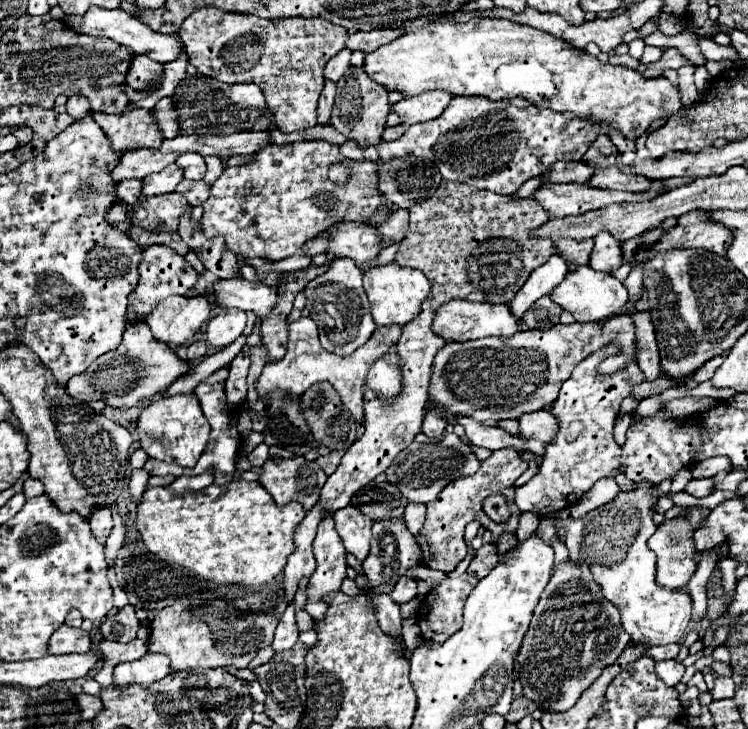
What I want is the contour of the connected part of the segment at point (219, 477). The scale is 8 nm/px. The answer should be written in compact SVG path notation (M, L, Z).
M222 367L222 369L218 369L216 373L212 373L208 379L204 379L198 387L196 387L196 395L198 395L198 399L200 399L200 405L202 405L202 411L204 411L204 415L206 415L206 419L210 421L210 425L212 425L212 433L210 433L210 441L208 441L208 445L206 445L206 451L202 453L202 457L198 459L198 463L196 463L196 467L194 469L182 469L182 467L178 467L178 465L168 465L168 463L158 463L160 465L160 473L156 471L150 471L152 475L176 475L176 477L180 477L180 475L200 475L200 473L204 473L208 467L216 467L216 479L214 479L214 483L220 483L220 485L224 485L224 483L230 483L232 479L234 479L234 471L236 471L236 453L238 453L238 437L240 437L240 433L238 433L238 429L236 429L236 425L238 425L238 419L234 417L234 415L230 415L230 407L228 407L228 403L226 403L226 395L224 395L224 383L226 383L226 379L228 379L228 367Z

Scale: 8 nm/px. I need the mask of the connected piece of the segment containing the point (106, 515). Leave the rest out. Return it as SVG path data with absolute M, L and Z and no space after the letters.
M108 507L94 509L94 513L90 515L90 527L92 527L92 535L104 545L108 535L110 535L110 531L112 531L112 527L114 527L110 509Z

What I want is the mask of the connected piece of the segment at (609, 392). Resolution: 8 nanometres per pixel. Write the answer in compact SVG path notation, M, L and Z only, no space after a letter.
M618 343L602 347L600 351L578 363L570 379L564 381L560 395L550 409L560 419L560 433L554 443L546 447L540 473L534 475L526 485L516 487L516 505L520 507L520 511L530 511L544 517L560 509L568 509L600 477L608 477L620 465L622 451L620 445L614 441L614 423L618 417L620 403L630 395L634 385L644 381L644 373L640 371L636 359L630 359L620 371L612 375L602 375L598 371L598 365L606 357L618 353Z

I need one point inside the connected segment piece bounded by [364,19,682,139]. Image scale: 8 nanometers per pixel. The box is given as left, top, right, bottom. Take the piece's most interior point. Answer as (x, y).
(495, 58)

